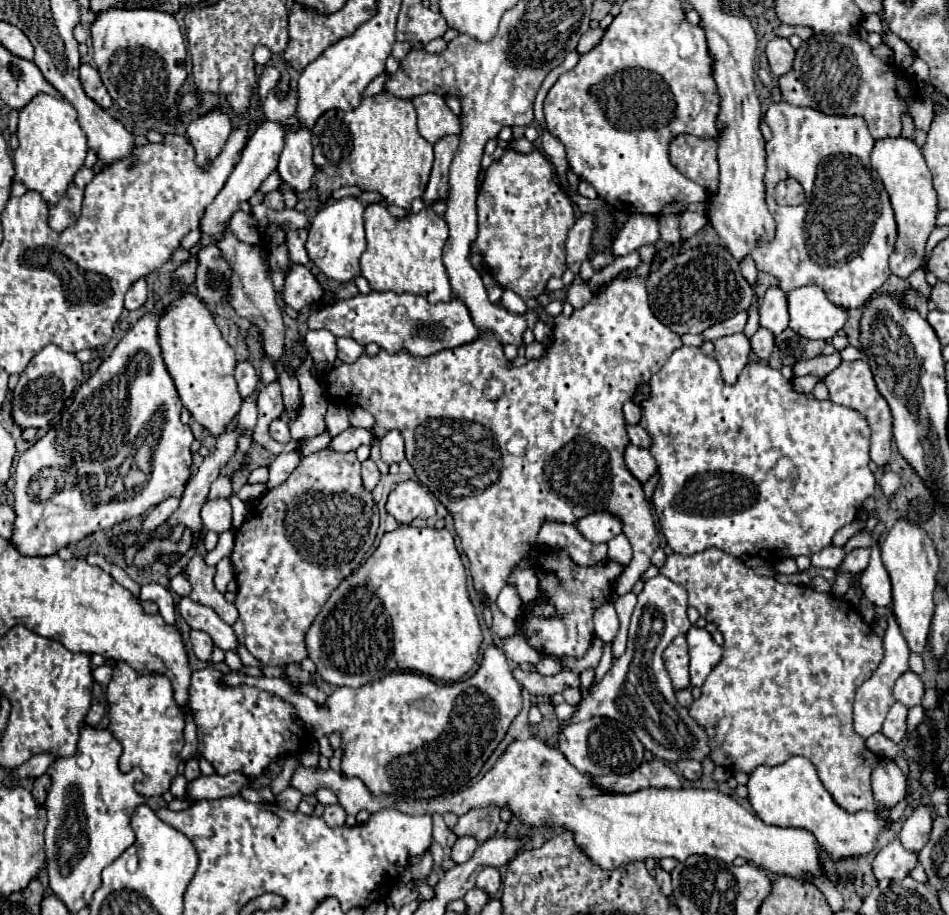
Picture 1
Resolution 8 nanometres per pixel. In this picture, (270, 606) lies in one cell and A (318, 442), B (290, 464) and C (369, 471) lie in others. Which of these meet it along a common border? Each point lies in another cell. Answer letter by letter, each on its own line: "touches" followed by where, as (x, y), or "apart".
A: touches (315, 451)
B: touches (287, 477)
C: touches (362, 480)

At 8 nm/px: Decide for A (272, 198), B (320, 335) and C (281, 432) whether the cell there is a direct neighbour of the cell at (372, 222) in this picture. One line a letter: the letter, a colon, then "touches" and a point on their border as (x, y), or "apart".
A: apart
B: apart
C: apart

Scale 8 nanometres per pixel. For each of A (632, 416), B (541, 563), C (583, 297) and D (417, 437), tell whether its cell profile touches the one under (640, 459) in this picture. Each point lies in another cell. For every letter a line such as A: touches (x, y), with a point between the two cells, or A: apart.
A: apart
B: apart
C: apart
D: touches (628, 468)

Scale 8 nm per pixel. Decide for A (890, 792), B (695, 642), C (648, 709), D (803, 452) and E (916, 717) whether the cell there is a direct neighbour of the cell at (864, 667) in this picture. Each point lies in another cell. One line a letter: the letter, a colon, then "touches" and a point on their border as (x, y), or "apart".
A: touches (871, 784)
B: touches (713, 668)
C: touches (703, 730)
D: touches (708, 548)
E: apart

